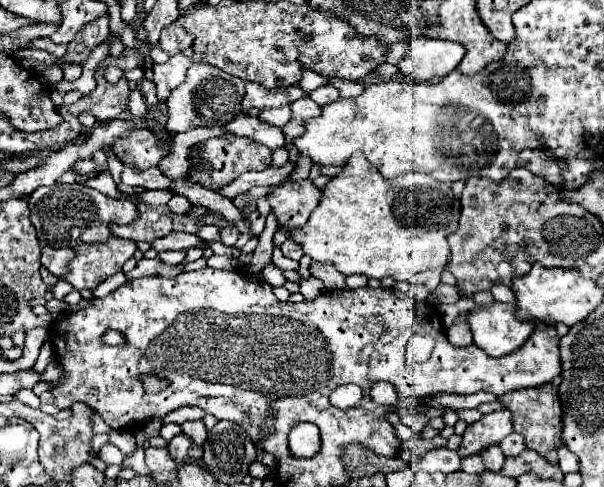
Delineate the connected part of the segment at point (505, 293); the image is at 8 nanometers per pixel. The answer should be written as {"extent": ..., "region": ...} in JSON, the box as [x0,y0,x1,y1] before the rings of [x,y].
{"extent":[492,284,514,302],"region":[[[496,284],[496,286],[492,288],[492,294],[494,294],[494,300],[500,300],[500,302],[514,302],[512,288],[508,288],[506,284]]]}

